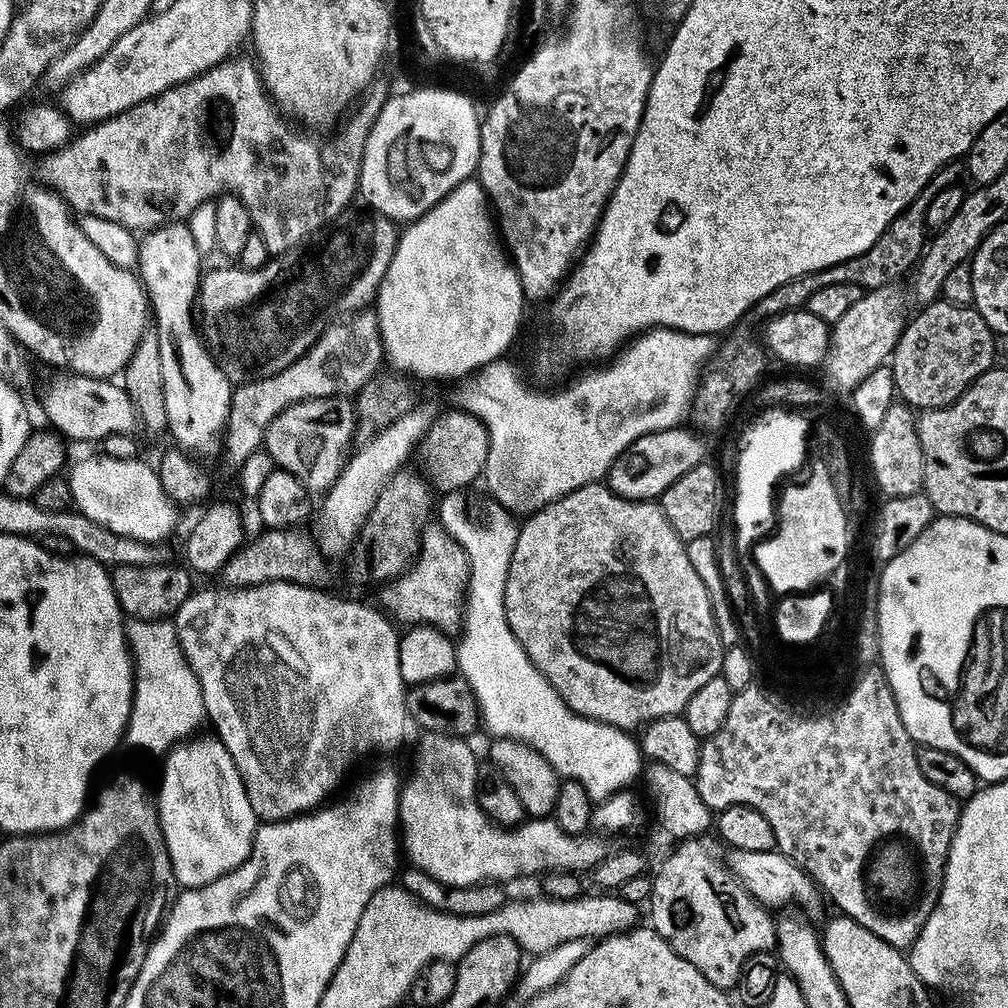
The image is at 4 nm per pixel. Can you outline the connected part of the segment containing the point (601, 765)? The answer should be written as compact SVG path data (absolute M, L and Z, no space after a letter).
M451 499L442 500L444 501L441 504L439 501L438 504L439 523L448 531L448 535L462 545L468 556L468 587L462 601L462 627L455 641L456 666L459 675L469 683L476 696L483 727L488 727L493 732L493 737L520 740L538 750L538 754L542 754L542 758L546 758L546 762L554 766L561 778L578 781L593 802L605 800L608 796L627 789L634 785L632 783L635 780L637 783L642 772L642 753L637 737L631 731L579 716L577 712L570 710L566 702L562 702L554 686L550 686L548 679L530 662L526 650L518 642L518 638L514 638L506 622L504 591L510 570L510 558L518 542L520 524L512 521L511 514L507 512L509 509L503 504L489 503L489 508L484 512L484 520L474 520L470 516L464 516L458 505L448 501Z

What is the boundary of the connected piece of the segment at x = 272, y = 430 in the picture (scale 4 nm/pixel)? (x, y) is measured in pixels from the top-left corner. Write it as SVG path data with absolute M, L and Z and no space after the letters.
M323 396L291 404L282 410L282 414L270 422L262 448L270 454L277 468L285 468L294 474L294 478L298 478L309 493L323 494L344 469L346 457L353 447L352 435L355 437L357 432L358 421L353 401L343 396Z

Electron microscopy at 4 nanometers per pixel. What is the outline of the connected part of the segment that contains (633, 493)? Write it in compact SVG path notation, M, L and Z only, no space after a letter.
M677 426L658 430L638 438L612 464L606 477L606 483L614 494L627 500L655 501L667 490L670 482L678 482L686 470L705 463L708 448L704 445L705 437L691 427Z

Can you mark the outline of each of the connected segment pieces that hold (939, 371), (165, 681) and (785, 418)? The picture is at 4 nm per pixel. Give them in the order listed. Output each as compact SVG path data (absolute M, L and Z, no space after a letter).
M935 300L931 304L925 305L920 313L913 321L909 321L909 324L905 327L903 335L900 336L899 342L896 344L896 348L890 357L890 367L892 369L892 377L895 380L896 390L899 399L903 401L908 408L912 410L927 410L929 408L941 408L942 406L950 406L961 396L962 393L969 388L973 382L977 380L988 368L993 367L994 361L992 360L996 356L996 352L992 349L992 340L994 341L993 333L989 332L986 326L985 319L975 310L975 307L966 306L959 307L957 304L952 304L945 300Z
M134 620L126 624L128 650L132 654L132 709L124 740L144 752L167 754L178 744L191 740L206 724L202 686L186 662L178 642L175 623L163 620Z
M775 408L765 411L746 432L744 444L741 443L737 453L734 479L736 486L734 488L734 537L737 555L743 556L744 553L751 551L751 548L757 543L761 534L767 533L772 526L773 518L776 514L776 489L774 486L778 480L798 469L806 454L806 444L808 442L808 430L810 422L805 417L805 413L798 410L785 408Z

